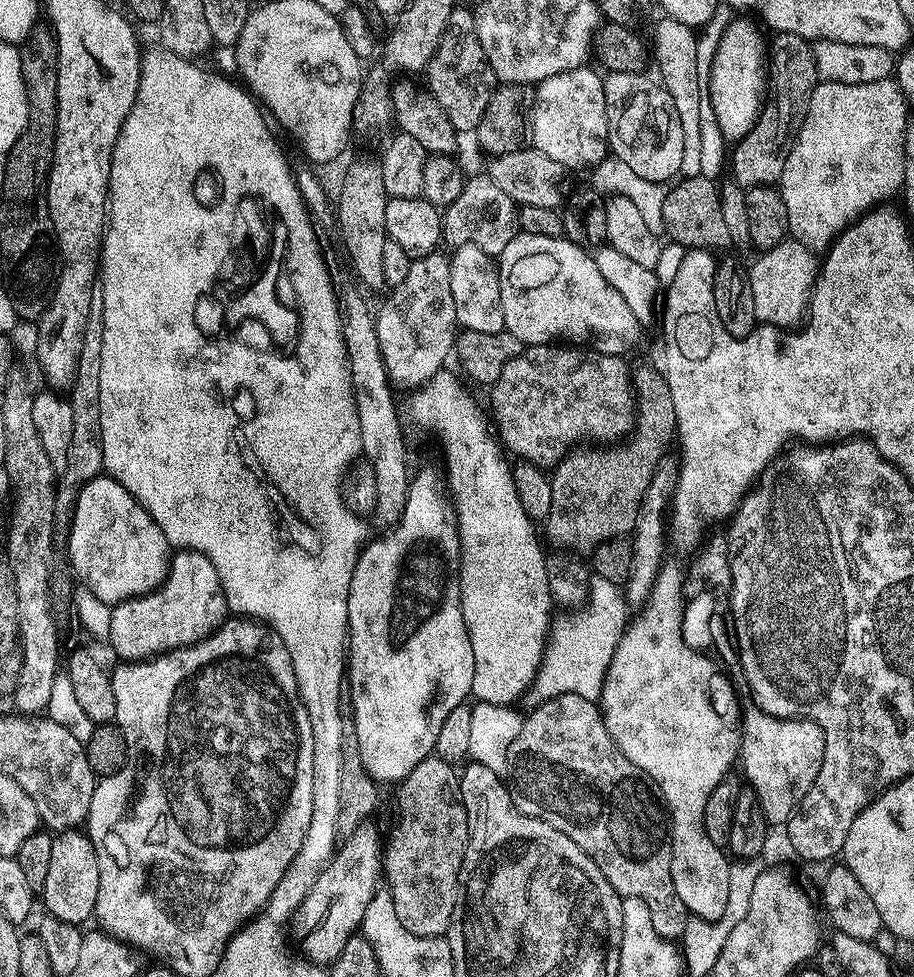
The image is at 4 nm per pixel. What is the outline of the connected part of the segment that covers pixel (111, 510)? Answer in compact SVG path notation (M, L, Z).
M101 474L95 476L90 482L86 482L78 495L76 495L76 503L72 509L70 517L72 525L68 528L68 560L72 563L72 568L76 571L76 576L80 579L79 583L83 587L91 590L98 598L102 598L102 602L113 606L120 604L124 600L131 600L133 596L144 596L147 592L155 592L157 588L163 584L164 579L168 577L168 566L170 563L170 545L166 534L162 534L162 530L158 526L158 522L154 522L154 518L150 518L150 514L141 506L136 499L130 494L130 490L126 490L126 486L122 486L113 476Z

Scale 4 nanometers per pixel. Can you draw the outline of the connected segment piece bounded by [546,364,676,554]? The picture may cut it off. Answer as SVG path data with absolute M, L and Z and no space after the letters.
M644 364L640 369L633 371L630 376L632 382L632 390L634 393L634 427L627 433L625 444L618 444L622 442L612 442L607 446L596 446L600 448L580 448L576 446L571 449L565 456L563 456L558 463L551 469L550 475L552 477L552 489L550 490L550 514L546 521L548 527L548 536L553 540L553 545L559 546L564 550L571 550L576 554L588 554L592 549L596 548L602 542L607 540L617 539L621 534L631 533L632 529L636 527L636 515L640 509L642 498L646 494L646 490L650 486L650 482L656 473L656 467L662 457L669 451L668 443L673 443L676 436L676 415L674 414L674 398L670 398L670 386L666 382L663 371L659 367L651 368L650 365Z

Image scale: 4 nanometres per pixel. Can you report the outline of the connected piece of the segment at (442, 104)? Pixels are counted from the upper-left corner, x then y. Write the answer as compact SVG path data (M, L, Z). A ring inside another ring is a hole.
M471 7L453 8L450 22L446 22L446 30L430 58L426 75L428 88L432 91L431 99L453 124L457 133L475 133L478 122L482 122L482 114L486 114L492 93L498 87L498 81L482 50L482 42L478 42L476 18Z

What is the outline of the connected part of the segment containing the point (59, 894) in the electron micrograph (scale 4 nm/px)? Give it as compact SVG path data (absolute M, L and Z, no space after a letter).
M67 828L52 837L50 866L42 889L44 908L49 917L63 923L83 926L93 919L98 902L98 854L90 842L87 831Z

